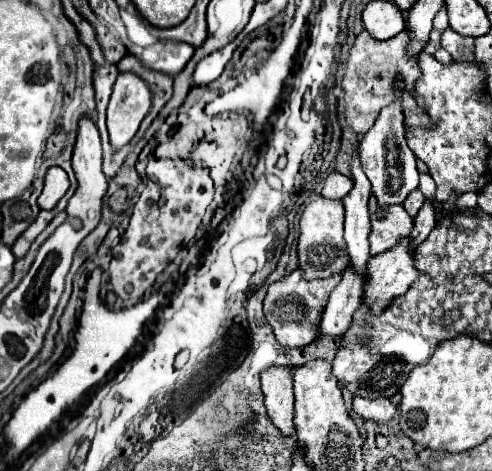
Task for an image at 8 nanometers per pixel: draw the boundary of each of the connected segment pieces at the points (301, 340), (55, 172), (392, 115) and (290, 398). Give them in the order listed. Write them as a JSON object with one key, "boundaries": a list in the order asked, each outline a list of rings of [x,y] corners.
{"boundaries":[[[[296,268],[294,272],[284,276],[282,280],[270,284],[266,298],[264,298],[264,316],[274,330],[278,344],[288,346],[288,348],[304,348],[310,342],[314,342],[326,300],[336,284],[338,282],[332,282],[326,278],[306,280],[300,268]]],[[[52,166],[44,180],[44,190],[38,198],[42,210],[52,210],[58,200],[68,192],[68,174],[60,166]]],[[[398,102],[386,106],[380,112],[376,124],[360,140],[360,162],[364,164],[364,174],[372,182],[372,192],[378,198],[380,206],[402,204],[406,196],[418,186],[416,156],[406,144],[406,130],[402,124],[402,110]]],[[[268,368],[262,372],[262,392],[268,418],[284,436],[294,436],[294,392],[290,368]]]]}

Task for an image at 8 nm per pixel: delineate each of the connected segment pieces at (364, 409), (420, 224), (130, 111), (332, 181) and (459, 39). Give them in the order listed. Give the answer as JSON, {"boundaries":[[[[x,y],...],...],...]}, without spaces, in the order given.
{"boundaries":[[[[356,396],[352,400],[352,408],[358,416],[362,416],[364,420],[372,420],[372,422],[388,422],[396,414],[396,406],[388,398],[368,400],[368,398]]],[[[426,200],[426,204],[420,208],[420,212],[414,218],[414,228],[410,232],[410,238],[414,240],[412,244],[414,246],[422,244],[428,238],[428,234],[432,232],[434,226],[436,226],[436,208],[430,200]]],[[[120,72],[108,104],[108,132],[112,148],[120,150],[140,128],[150,110],[150,88],[132,72]]],[[[330,172],[324,180],[324,188],[322,188],[322,196],[324,198],[336,198],[342,200],[348,192],[352,190],[352,180],[340,172]]],[[[452,28],[442,32],[442,48],[452,54],[456,62],[472,62],[474,56],[474,38],[460,36]]]]}

